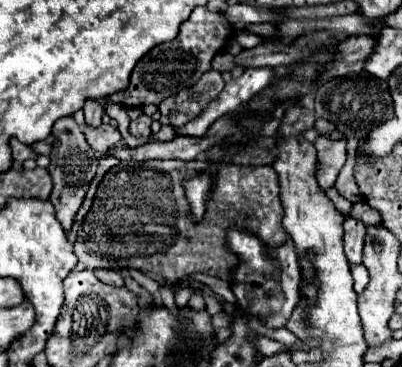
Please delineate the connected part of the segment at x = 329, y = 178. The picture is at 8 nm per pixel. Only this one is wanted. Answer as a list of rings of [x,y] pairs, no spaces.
[[[318,137],[314,147],[318,149],[318,159],[322,159],[322,167],[318,171],[318,185],[326,191],[334,187],[338,171],[346,163],[346,141],[330,141],[326,137]]]

